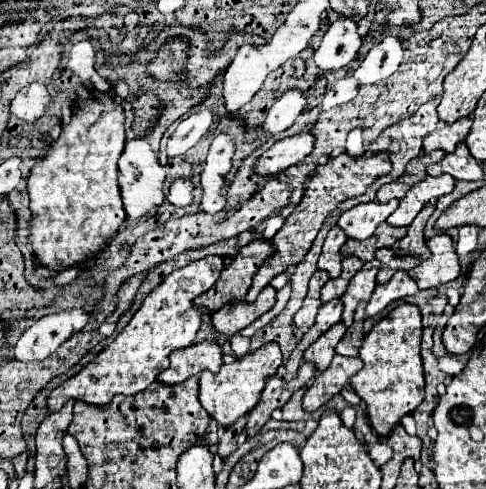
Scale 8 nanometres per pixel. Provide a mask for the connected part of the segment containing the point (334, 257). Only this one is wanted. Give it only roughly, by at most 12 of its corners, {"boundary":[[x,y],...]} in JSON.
{"boundary":[[333,226],[323,242],[319,268],[331,278],[341,274],[345,232]]}

